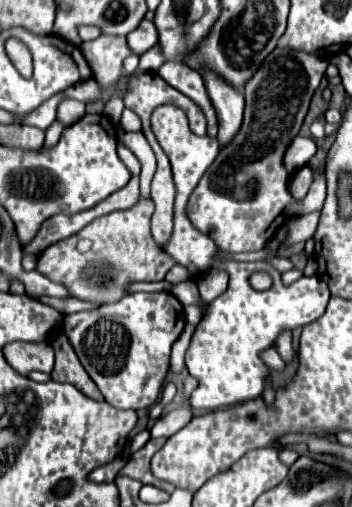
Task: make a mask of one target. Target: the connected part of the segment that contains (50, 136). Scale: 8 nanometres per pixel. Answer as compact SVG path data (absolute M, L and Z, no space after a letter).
M53 122L47 130L45 130L45 146L43 148L53 148L57 142L59 142L59 138L61 138L61 132L63 132L63 126L59 124L59 122Z

